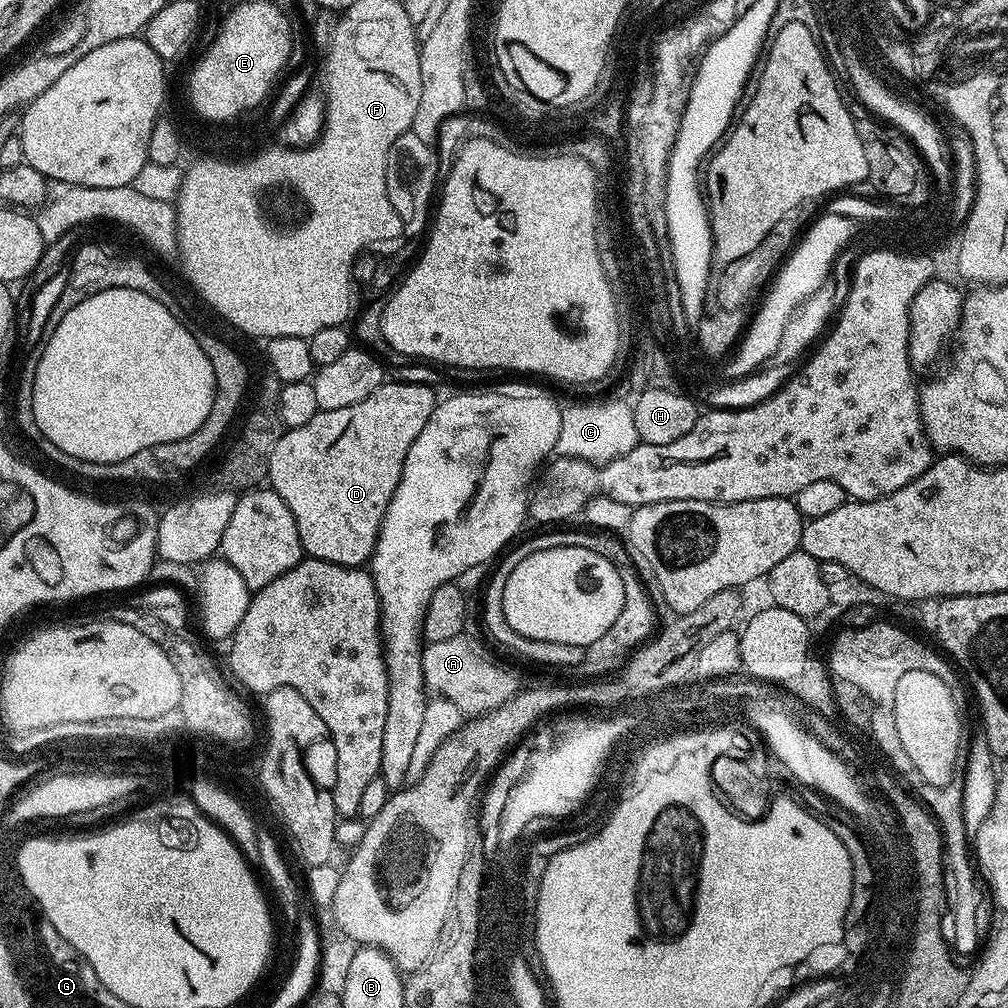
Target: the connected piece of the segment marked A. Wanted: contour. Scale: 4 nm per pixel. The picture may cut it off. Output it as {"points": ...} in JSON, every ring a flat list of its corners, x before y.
{"points":[[468,634,446,638,446,642,434,642,424,648,422,658,424,686,429,693,439,694,454,702,465,717,471,718,488,712,521,691,520,676,512,668,499,664,482,645,471,640]]}

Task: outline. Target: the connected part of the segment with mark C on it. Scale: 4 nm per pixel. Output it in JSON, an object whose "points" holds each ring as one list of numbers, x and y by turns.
{"points":[[622,398,608,401,607,404,597,404,588,400,584,405,574,404,570,410,560,413,560,433,556,443,556,452,560,456,574,456,578,460,590,460,599,466,606,460,613,460,635,448,640,435,634,426,632,406,627,405]]}

